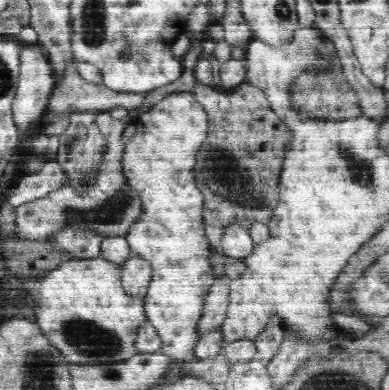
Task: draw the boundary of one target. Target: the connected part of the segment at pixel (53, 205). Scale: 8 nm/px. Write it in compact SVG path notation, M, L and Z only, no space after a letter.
M96 113L96 123L101 133L101 148L93 168L78 176L65 173L65 180L57 188L17 207L17 225L21 228L21 237L49 238L56 233L77 228L78 231L93 232L102 238L121 236L127 238L129 232L145 214L140 192L128 184L124 173L124 154L129 142L136 135L137 128L128 120L109 118L107 113Z

